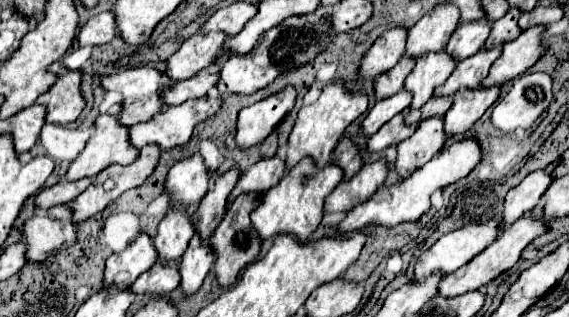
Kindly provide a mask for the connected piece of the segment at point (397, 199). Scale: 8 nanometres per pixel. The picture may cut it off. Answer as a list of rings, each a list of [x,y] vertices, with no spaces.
[[[464,139],[458,143],[452,143],[448,149],[444,149],[442,153],[438,153],[432,161],[428,161],[424,167],[420,167],[418,171],[414,171],[408,179],[404,179],[402,183],[392,185],[390,189],[384,187],[382,191],[374,193],[374,197],[370,197],[366,203],[354,207],[348,211],[348,215],[338,223],[336,231],[340,235],[348,233],[348,231],[360,231],[368,225],[382,225],[382,227],[396,227],[404,221],[418,221],[430,207],[430,195],[436,189],[442,189],[462,177],[466,177],[474,165],[480,161],[480,147],[476,143],[476,139]]]

